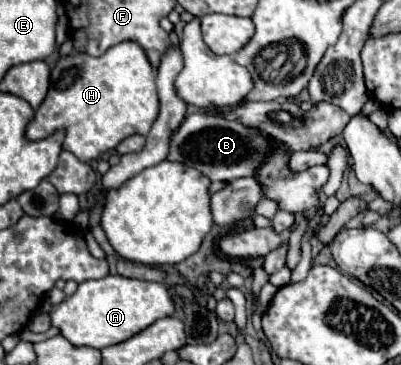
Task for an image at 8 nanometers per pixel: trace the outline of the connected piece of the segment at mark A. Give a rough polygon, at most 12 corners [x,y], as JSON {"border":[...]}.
{"border":[[83,281],[51,311],[73,345],[117,345],[173,313],[167,285]]}

